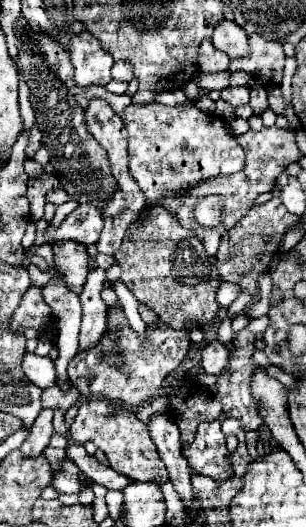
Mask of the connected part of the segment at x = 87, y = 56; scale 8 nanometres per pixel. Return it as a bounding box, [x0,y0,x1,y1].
[68,31,114,87]

